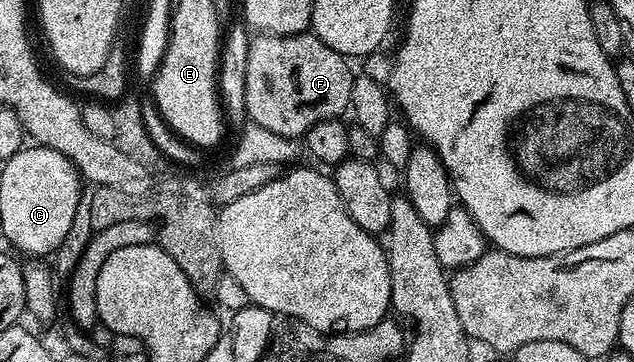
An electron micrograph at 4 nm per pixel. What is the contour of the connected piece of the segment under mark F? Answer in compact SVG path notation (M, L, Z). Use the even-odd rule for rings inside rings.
M310 31L299 32L296 36L269 36L259 34L250 41L248 46L248 69L245 72L245 106L247 107L247 120L257 126L265 126L265 130L273 130L273 134L281 134L292 138L306 137L307 131L313 126L317 126L317 122L325 122L326 120L338 120L344 114L343 111L347 107L352 107L353 93L357 88L357 80L353 75L351 77L351 68L348 57L337 54L337 50L333 50L329 46L325 46L325 42L321 42Z

